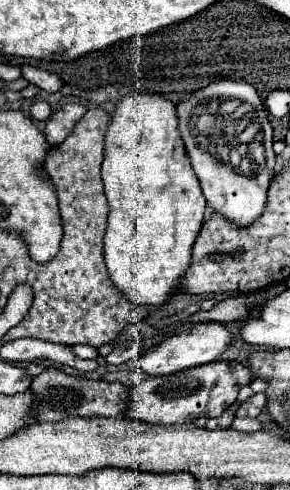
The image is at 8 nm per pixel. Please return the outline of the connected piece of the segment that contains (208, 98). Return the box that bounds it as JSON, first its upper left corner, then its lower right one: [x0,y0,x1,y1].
[178,82,274,226]

